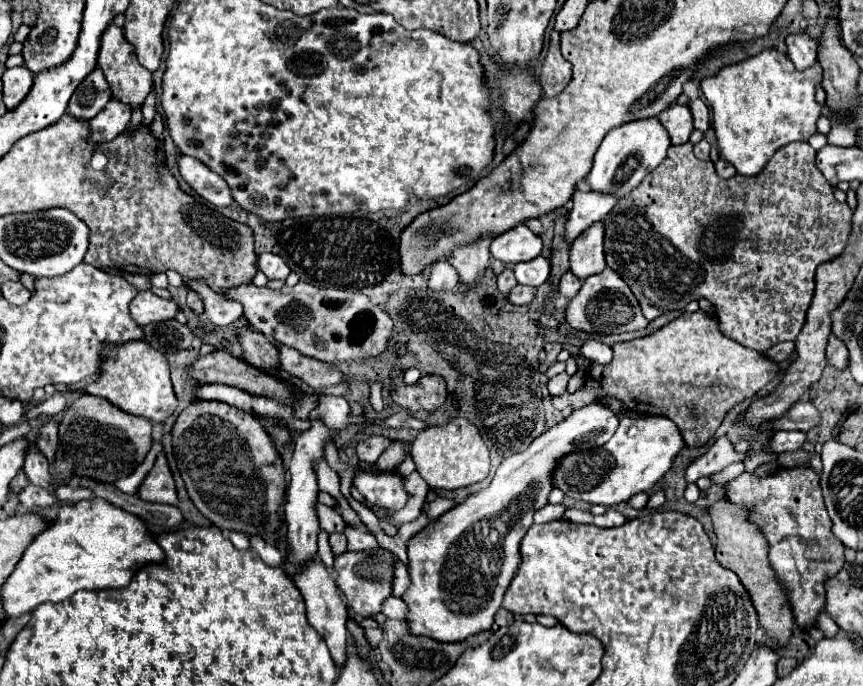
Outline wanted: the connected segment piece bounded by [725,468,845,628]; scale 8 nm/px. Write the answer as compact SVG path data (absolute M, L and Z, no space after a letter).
M781 468L781 472L761 480L743 472L727 484L725 494L731 502L741 502L751 508L751 520L761 526L769 540L771 566L791 592L797 624L801 628L811 626L825 606L825 582L835 576L845 562L845 546L831 532L831 518L823 504L819 476L813 468Z

